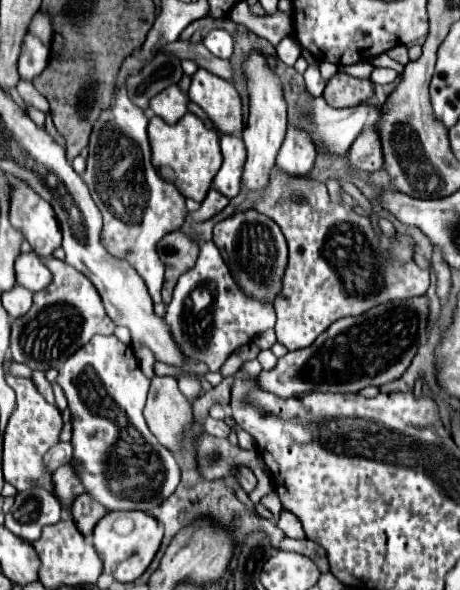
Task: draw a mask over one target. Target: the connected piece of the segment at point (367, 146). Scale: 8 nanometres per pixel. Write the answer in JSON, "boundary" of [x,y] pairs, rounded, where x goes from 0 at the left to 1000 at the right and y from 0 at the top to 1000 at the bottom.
{"boundary":[[[798,215],[763,246],[759,253],[759,283],[815,293],[828,280],[828,246],[820,246],[820,225],[811,225],[811,215]]]}

